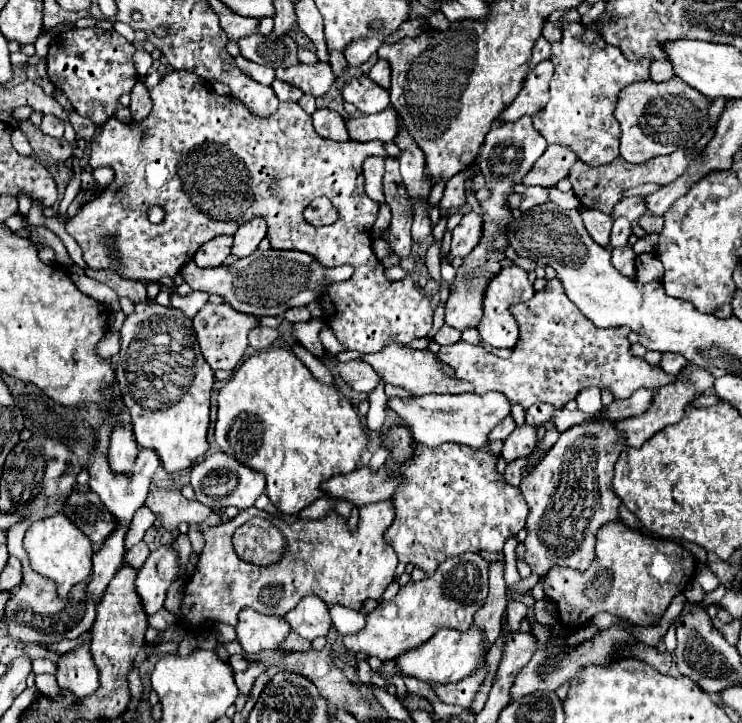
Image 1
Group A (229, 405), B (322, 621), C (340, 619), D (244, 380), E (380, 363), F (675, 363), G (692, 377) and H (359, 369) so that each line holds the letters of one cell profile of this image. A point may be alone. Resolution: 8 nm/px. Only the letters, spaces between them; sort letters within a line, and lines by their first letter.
A D
B
C
E
F
G
H

